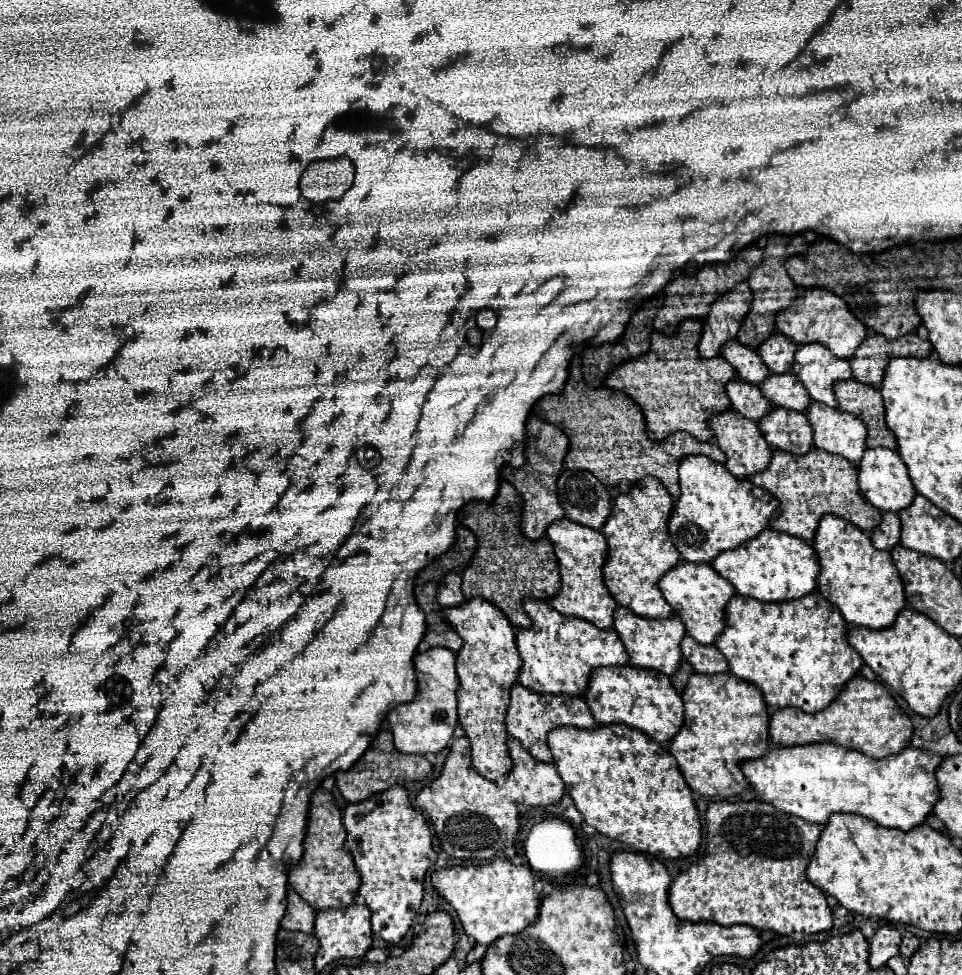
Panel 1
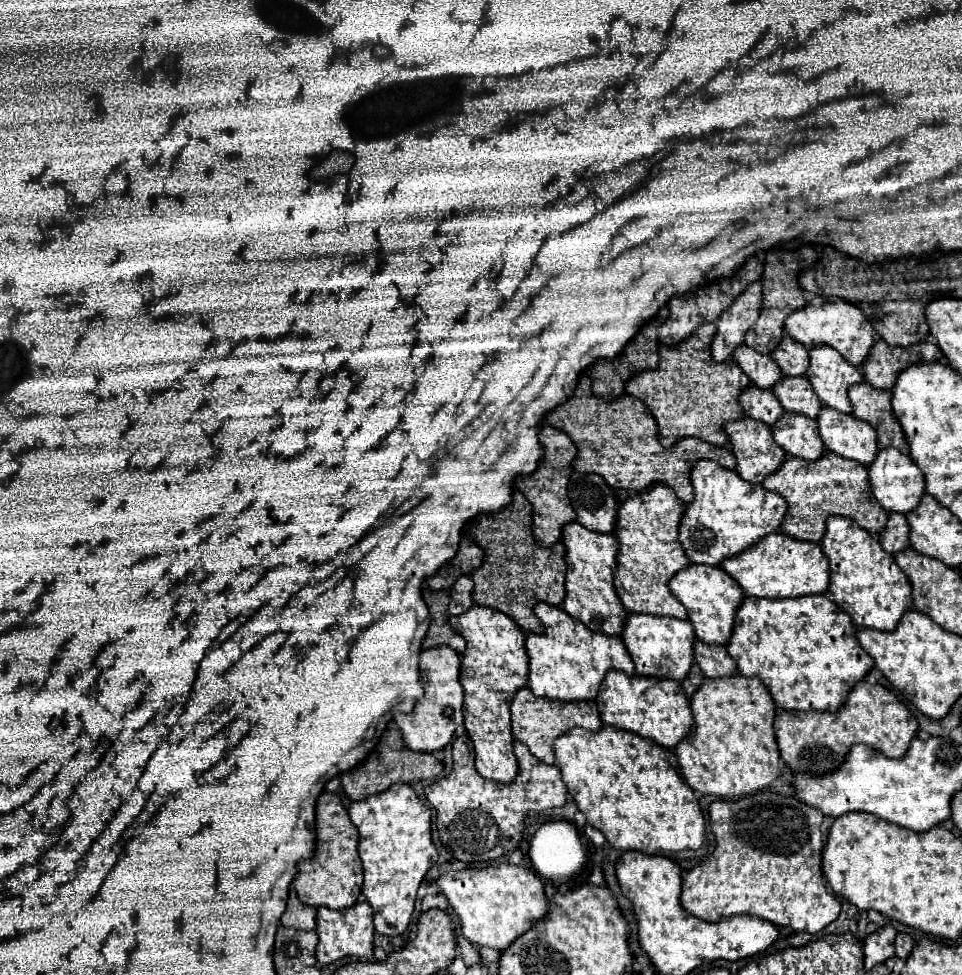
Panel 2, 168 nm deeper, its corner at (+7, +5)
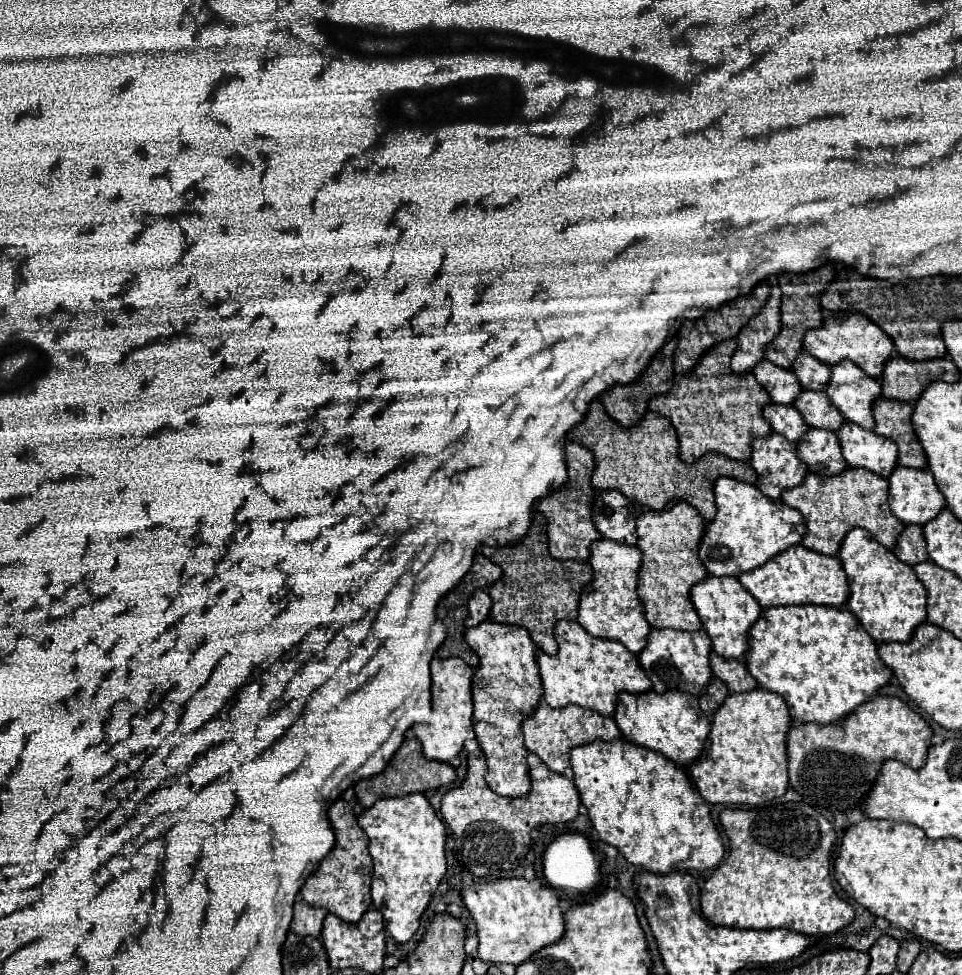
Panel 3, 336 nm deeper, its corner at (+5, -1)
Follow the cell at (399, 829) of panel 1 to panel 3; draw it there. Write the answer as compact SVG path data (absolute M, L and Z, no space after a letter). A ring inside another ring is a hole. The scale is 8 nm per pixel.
M421 793L379 799L359 817L359 825L369 835L369 853L375 863L371 883L373 905L383 913L387 933L397 943L407 943L419 929L421 915L447 871L445 825Z

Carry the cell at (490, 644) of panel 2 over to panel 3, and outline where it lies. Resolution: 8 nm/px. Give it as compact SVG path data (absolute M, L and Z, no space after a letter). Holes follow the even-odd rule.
M483 621L467 629L467 643L479 655L481 665L473 677L473 725L477 741L487 759L485 781L497 795L525 797L531 791L531 775L527 767L527 747L523 745L521 723L527 719L543 697L537 653L539 647L523 627Z

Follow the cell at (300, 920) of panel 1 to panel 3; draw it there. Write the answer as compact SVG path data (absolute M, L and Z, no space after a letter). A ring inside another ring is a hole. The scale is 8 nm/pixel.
M299 899L295 903L291 931L297 933L297 935L313 935L313 937L319 937L325 915L327 915L327 911L323 911L319 907L311 907L309 903L305 903L303 899Z

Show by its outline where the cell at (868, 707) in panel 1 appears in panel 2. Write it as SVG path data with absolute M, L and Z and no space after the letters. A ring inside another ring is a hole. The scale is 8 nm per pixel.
M859 681L847 695L847 701L835 711L781 711L775 717L775 739L781 759L795 771L827 773L843 763L851 745L863 743L885 757L905 755L909 741L919 729L915 715L883 685Z

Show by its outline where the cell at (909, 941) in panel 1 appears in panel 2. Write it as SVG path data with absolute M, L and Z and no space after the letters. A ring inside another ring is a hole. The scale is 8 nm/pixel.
M899 933L895 937L895 955L901 957L901 959L907 959L911 949L913 949L913 945L915 945L915 939L909 933Z

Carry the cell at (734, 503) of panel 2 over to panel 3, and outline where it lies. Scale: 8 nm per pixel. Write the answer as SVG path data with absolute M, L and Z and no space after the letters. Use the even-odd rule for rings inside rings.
M721 477L715 481L717 517L707 525L699 545L699 559L715 577L739 577L759 565L767 563L781 551L799 545L807 531L803 515L781 499L763 495L755 485L737 479Z

